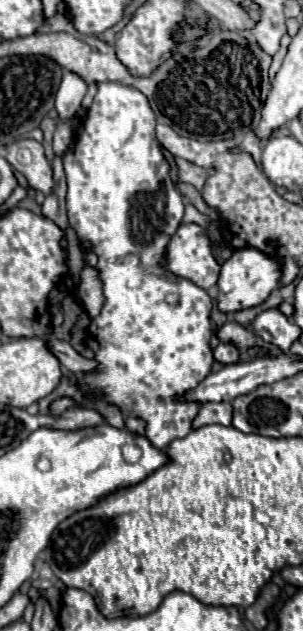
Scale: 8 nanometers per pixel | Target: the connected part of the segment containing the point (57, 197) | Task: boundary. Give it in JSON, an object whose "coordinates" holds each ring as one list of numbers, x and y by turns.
{"coordinates":[[56,157,52,161,52,169,54,169,54,191,52,195,45,198,41,205,41,211,44,217,52,219,62,231,68,229,68,217,66,211,66,177,64,177,64,167,62,167,62,159]]}

